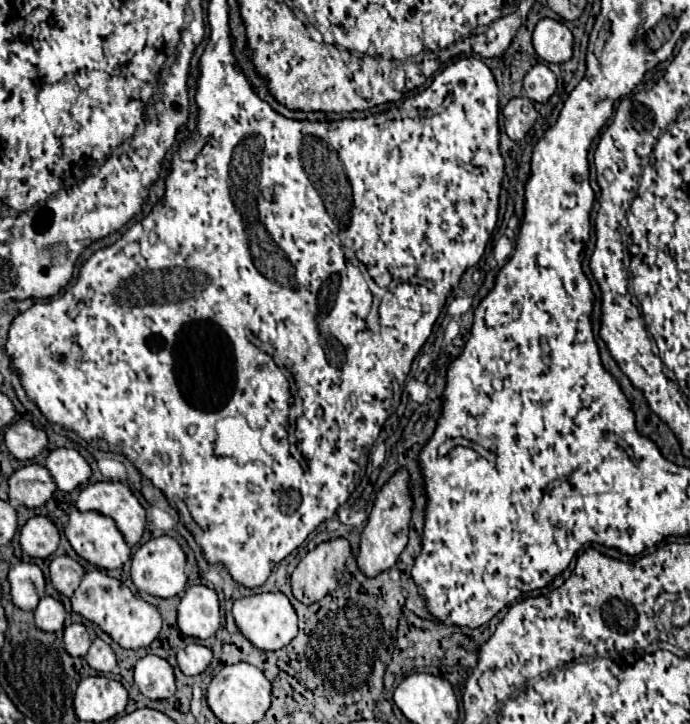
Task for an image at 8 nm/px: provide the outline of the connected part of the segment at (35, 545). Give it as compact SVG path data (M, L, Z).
M33 516L21 528L21 548L31 558L47 558L59 546L59 530L47 516Z

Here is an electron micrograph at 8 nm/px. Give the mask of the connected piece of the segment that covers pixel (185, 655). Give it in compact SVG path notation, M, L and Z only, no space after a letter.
M187 644L183 650L177 652L177 662L183 674L187 676L195 676L207 670L207 666L211 666L213 662L213 652L207 646L201 644Z

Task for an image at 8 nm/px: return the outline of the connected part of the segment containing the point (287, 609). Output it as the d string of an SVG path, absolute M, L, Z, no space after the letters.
M265 592L239 598L233 604L233 616L241 632L259 648L259 650L279 650L297 636L297 614L289 598L283 592Z

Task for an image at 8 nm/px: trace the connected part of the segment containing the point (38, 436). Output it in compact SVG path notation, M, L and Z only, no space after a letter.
M17 420L7 428L5 444L17 460L31 460L45 450L47 434L41 428L35 428L29 420Z

